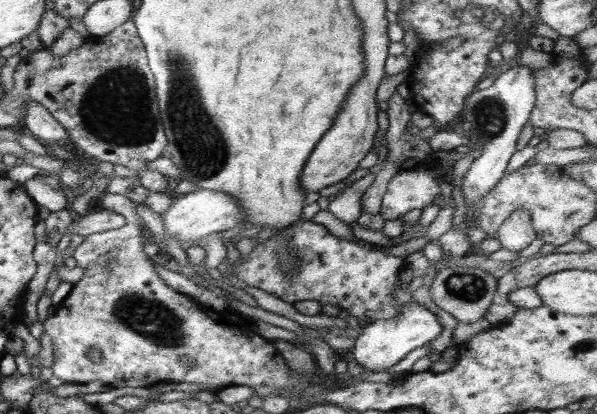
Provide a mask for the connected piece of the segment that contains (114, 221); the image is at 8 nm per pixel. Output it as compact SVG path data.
M97 209L94 212L87 212L84 216L72 219L72 223L64 234L69 231L74 234L88 236L94 232L106 232L106 230L121 229L125 224L125 218L116 212Z

